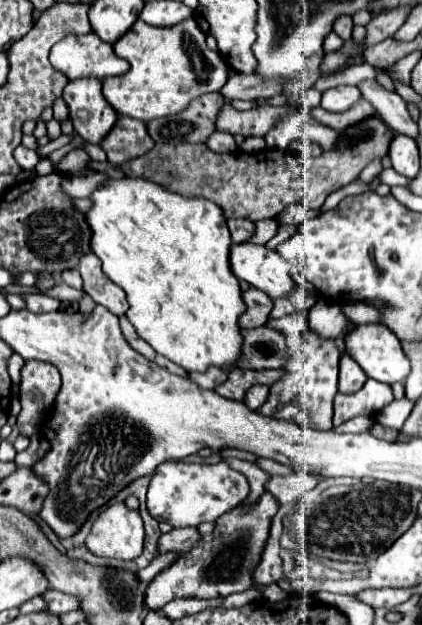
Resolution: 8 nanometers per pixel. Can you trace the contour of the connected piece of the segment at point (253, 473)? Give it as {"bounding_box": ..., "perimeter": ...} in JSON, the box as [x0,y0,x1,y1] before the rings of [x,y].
{"bounding_box":[222,457,270,506],"perimeter":[[[223,457],[222,461],[228,463],[230,467],[244,474],[250,485],[250,494],[243,502],[245,506],[255,504],[259,496],[265,491],[265,483],[270,478],[270,475],[263,471],[257,463],[251,463],[238,458]]]}

